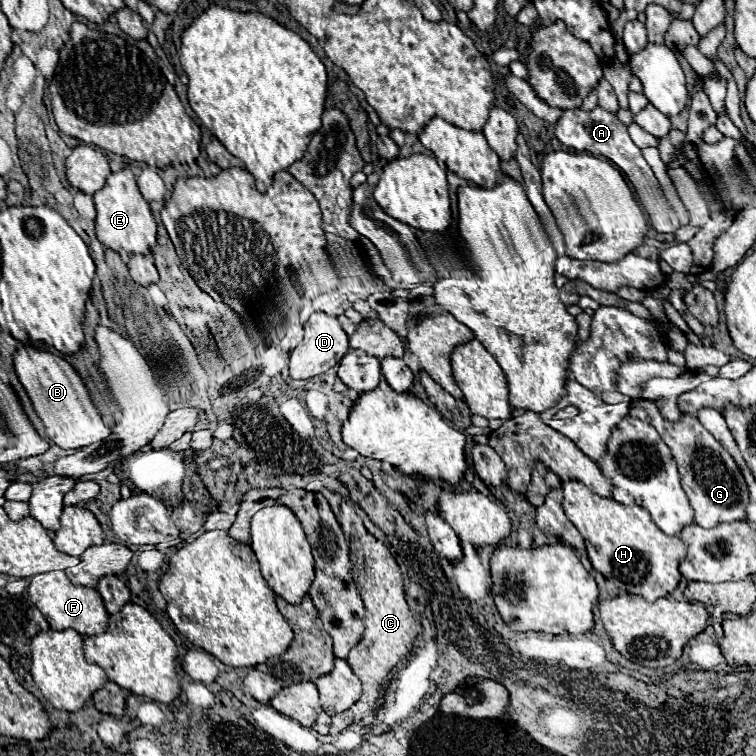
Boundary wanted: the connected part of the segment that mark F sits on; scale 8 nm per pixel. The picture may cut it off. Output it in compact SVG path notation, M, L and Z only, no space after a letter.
M56 570L32 576L30 578L30 588L28 588L30 600L38 606L38 610L48 620L52 630L72 628L72 630L76 630L80 634L86 634L86 636L104 632L106 622L108 622L108 612L104 608L102 596L94 588L74 586L64 572L65 570Z

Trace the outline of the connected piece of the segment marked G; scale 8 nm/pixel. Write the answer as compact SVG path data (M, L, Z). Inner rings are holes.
M642 398L630 402L630 416L652 424L672 450L678 462L682 488L690 500L690 506L694 508L694 522L698 526L714 528L716 524L722 522L744 520L744 508L748 502L748 486L744 482L744 476L736 462L732 460L732 456L722 448L722 444L706 428L700 428L696 416L686 414L676 424L668 424L666 420L662 420L656 406L650 400Z

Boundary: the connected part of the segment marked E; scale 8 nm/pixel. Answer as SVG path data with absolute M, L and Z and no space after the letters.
M124 168L116 174L110 174L106 186L94 194L96 204L96 236L98 240L114 250L114 252L128 252L128 254L150 254L156 246L156 222L150 212L148 202L142 198L136 178L130 168Z

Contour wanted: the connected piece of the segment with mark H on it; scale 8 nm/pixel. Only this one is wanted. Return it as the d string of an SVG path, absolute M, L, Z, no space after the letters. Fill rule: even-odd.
M570 480L564 482L564 514L568 516L568 520L578 528L578 532L582 534L584 542L586 542L586 550L588 550L588 558L592 562L592 566L604 576L608 578L612 584L616 584L620 590L626 590L630 594L638 594L644 596L648 602L654 602L662 596L668 596L676 590L682 574L678 570L680 560L686 556L686 544L678 538L678 536L666 536L650 518L650 514L640 508L640 506L624 506L612 498L602 498L598 494L594 494L590 488L586 488L582 482Z

